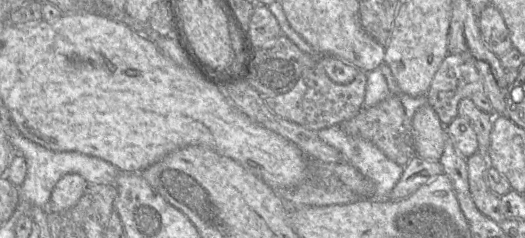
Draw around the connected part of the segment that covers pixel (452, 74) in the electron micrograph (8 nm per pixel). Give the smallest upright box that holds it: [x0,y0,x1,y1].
[426,53,493,126]

